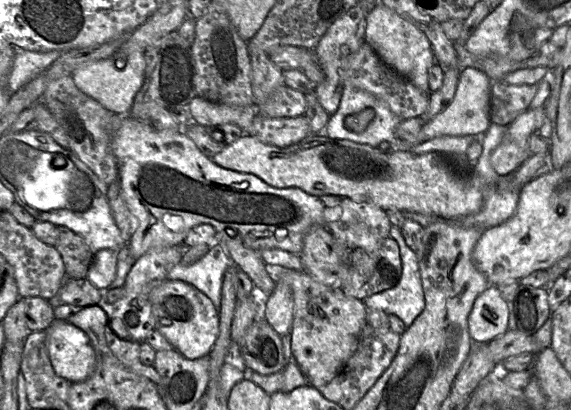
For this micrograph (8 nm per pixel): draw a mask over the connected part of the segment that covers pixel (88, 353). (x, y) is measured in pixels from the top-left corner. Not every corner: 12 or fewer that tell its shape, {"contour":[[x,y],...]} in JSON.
{"contour":[[54,319],[45,332],[58,376],[77,383],[97,357],[81,329]]}

